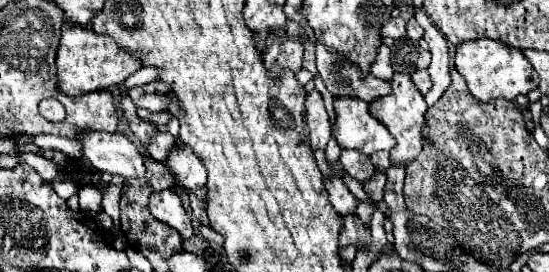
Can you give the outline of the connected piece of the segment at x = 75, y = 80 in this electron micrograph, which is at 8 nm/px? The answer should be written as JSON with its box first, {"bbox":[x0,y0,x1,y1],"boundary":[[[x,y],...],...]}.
{"bbox":[56,26,142,96],"boundary":[[[64,26],[60,46],[56,52],[56,70],[58,70],[58,92],[68,96],[84,96],[96,90],[108,90],[110,86],[122,84],[130,74],[140,70],[142,64],[136,56],[120,50],[116,42],[106,34],[96,34],[90,28],[70,30]]]}

